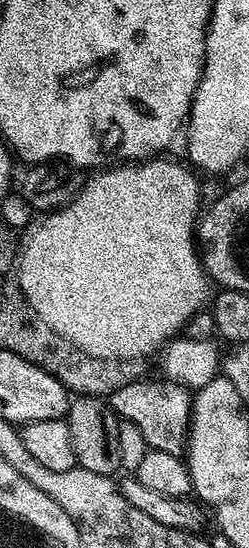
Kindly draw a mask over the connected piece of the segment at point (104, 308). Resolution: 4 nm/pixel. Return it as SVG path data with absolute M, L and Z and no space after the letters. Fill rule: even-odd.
M154 157L144 160L140 165L114 165L90 174L93 176L90 179L88 176L82 182L80 193L70 203L46 214L44 216L45 224L33 236L28 236L24 240L29 251L22 251L25 254L25 264L21 265L21 283L25 283L25 291L29 291L29 299L33 299L33 307L37 307L41 311L41 315L44 315L53 327L61 331L61 334L67 335L69 339L73 339L75 343L79 343L81 347L85 347L86 351L92 351L95 355L148 354L151 357L156 356L184 328L188 320L206 306L207 276L201 265L198 248L195 246L195 228L199 222L199 212L203 207L201 187L197 184L196 179L198 176L184 162L182 162L183 164L172 163L171 160L165 158Z

